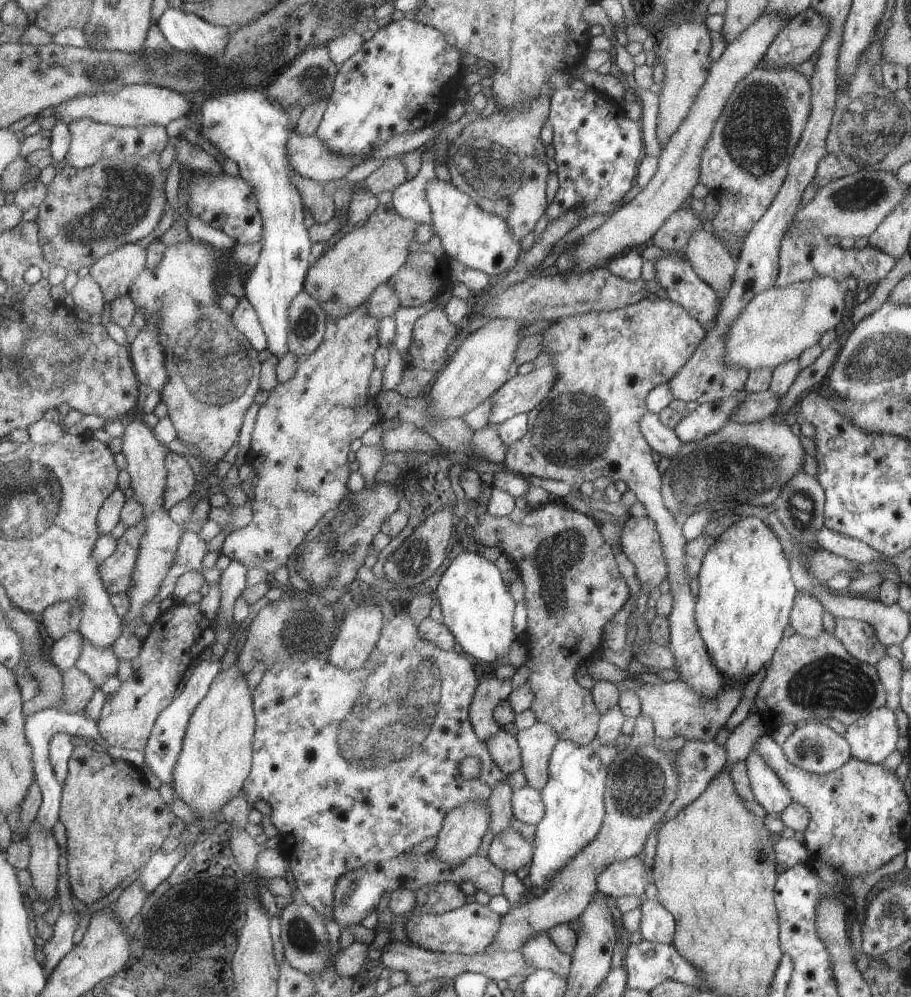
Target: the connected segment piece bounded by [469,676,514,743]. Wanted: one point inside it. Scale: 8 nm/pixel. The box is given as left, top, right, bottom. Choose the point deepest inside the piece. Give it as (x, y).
(490, 692)

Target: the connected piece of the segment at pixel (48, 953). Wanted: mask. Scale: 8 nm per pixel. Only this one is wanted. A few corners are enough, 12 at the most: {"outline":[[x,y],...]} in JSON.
{"outline":[[57,912],[43,945],[45,971],[60,964],[74,946],[78,919]]}

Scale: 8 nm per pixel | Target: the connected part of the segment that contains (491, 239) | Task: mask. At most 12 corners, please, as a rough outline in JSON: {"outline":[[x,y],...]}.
{"outline":[[437,178],[430,223],[445,257],[496,279],[522,246],[504,218]]}

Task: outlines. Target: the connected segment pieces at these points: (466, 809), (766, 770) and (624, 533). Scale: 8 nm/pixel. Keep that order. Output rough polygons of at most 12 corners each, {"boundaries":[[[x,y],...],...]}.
{"boundaries":[[[485,802],[446,816],[432,854],[458,867],[478,851]],[[754,751],[745,763],[756,802],[770,816],[793,800]],[[632,517],[621,528],[621,551],[641,590],[664,582],[657,524]]]}

